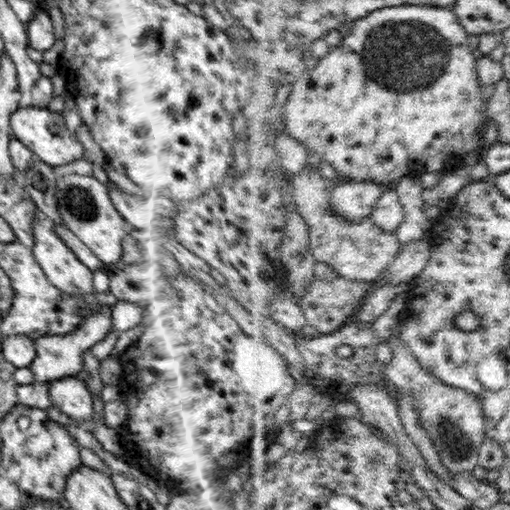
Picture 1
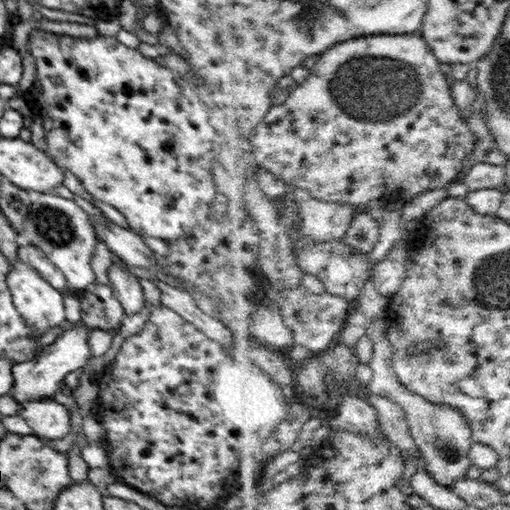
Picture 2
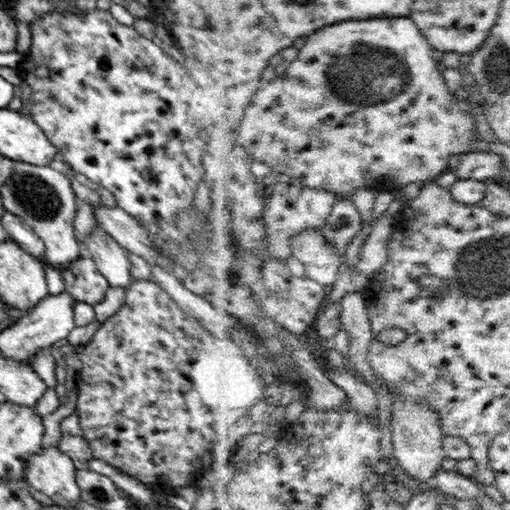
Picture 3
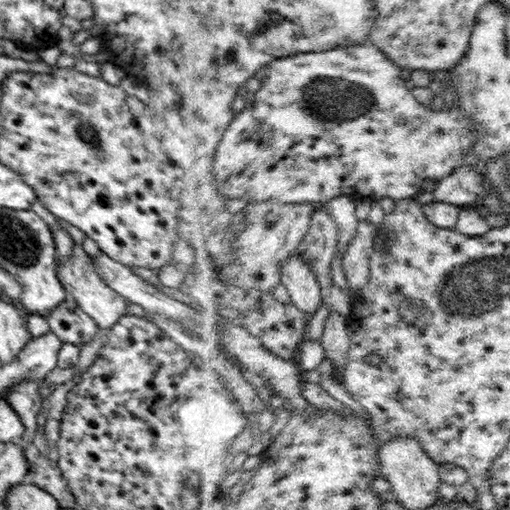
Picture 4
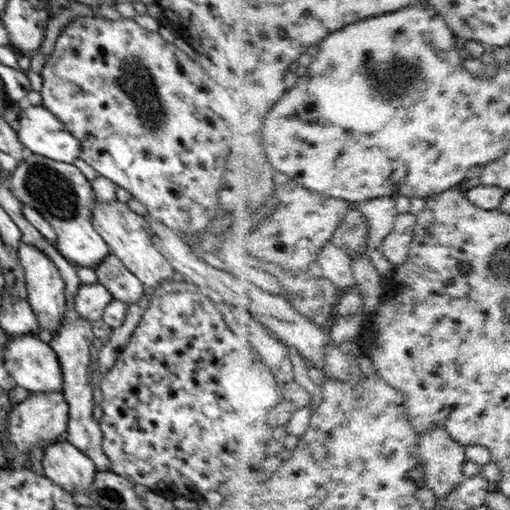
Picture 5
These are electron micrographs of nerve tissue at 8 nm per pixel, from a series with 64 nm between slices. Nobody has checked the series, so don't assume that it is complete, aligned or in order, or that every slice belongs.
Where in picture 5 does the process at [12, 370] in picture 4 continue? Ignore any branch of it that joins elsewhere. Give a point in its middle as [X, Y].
[91, 301]

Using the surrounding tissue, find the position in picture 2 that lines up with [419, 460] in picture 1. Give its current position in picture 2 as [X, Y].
[412, 470]

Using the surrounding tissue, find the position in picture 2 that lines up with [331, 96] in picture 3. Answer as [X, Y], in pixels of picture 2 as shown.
[342, 113]

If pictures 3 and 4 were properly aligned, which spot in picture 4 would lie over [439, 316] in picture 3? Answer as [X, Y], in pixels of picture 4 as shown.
[422, 342]

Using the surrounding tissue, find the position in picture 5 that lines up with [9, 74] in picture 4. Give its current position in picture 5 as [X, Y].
[66, 13]

